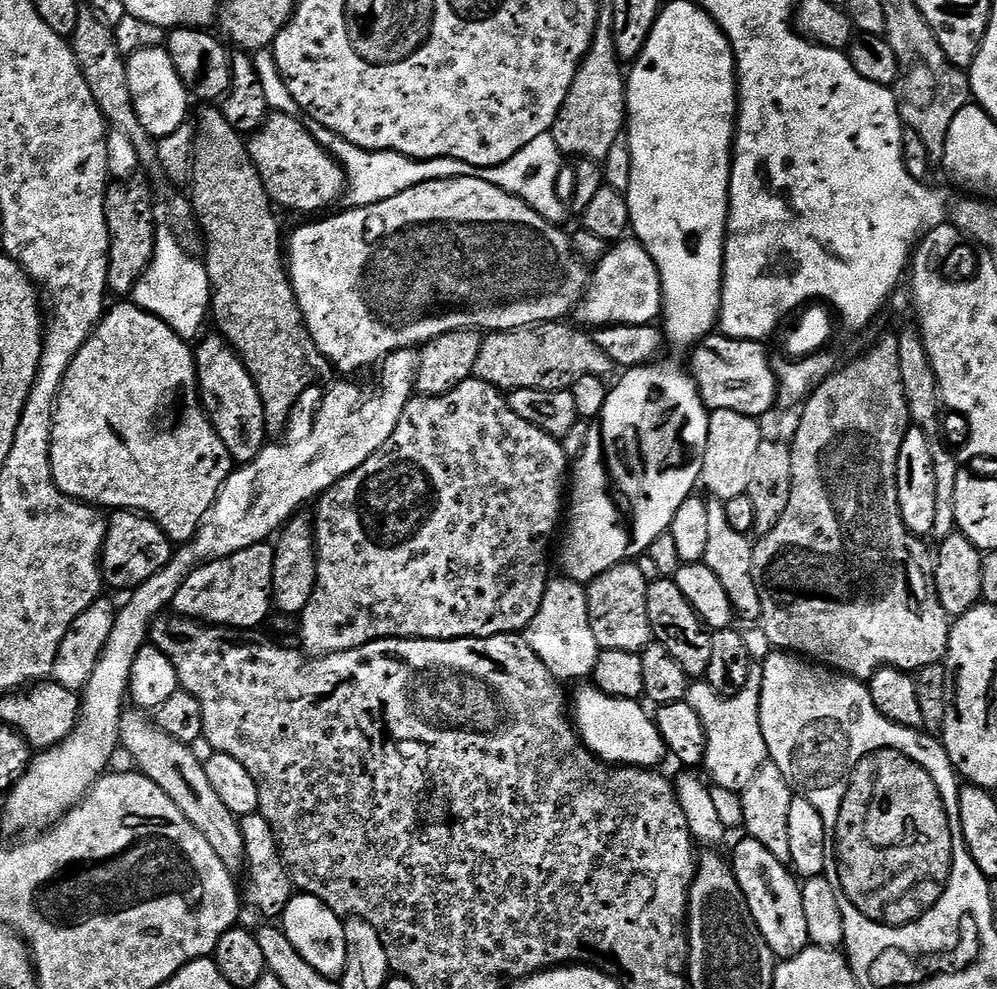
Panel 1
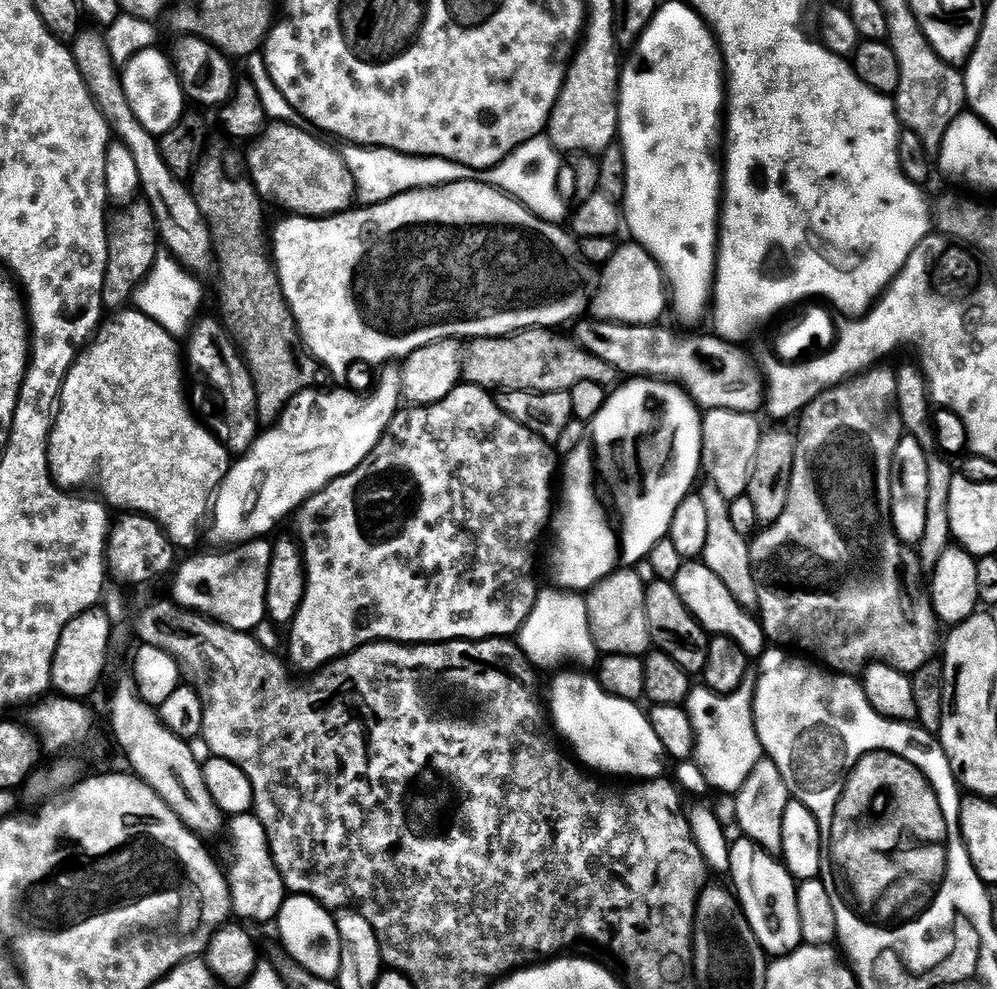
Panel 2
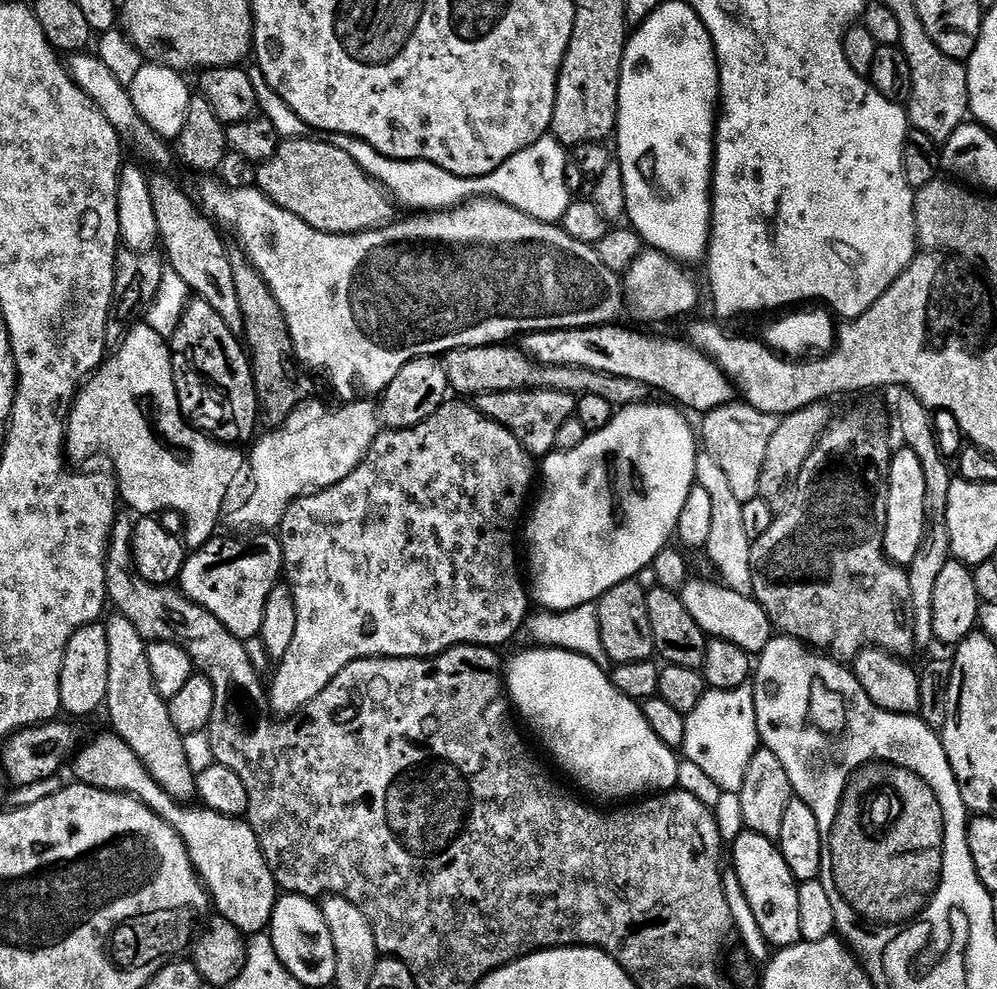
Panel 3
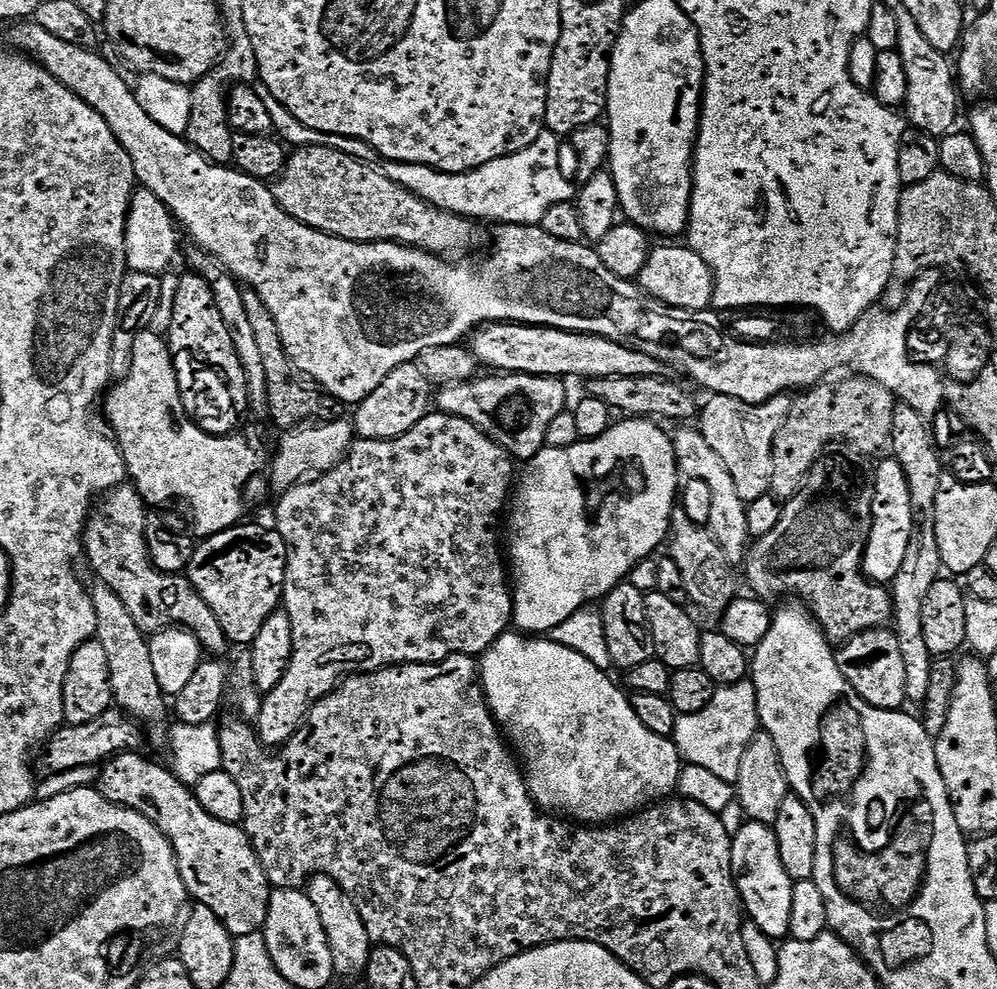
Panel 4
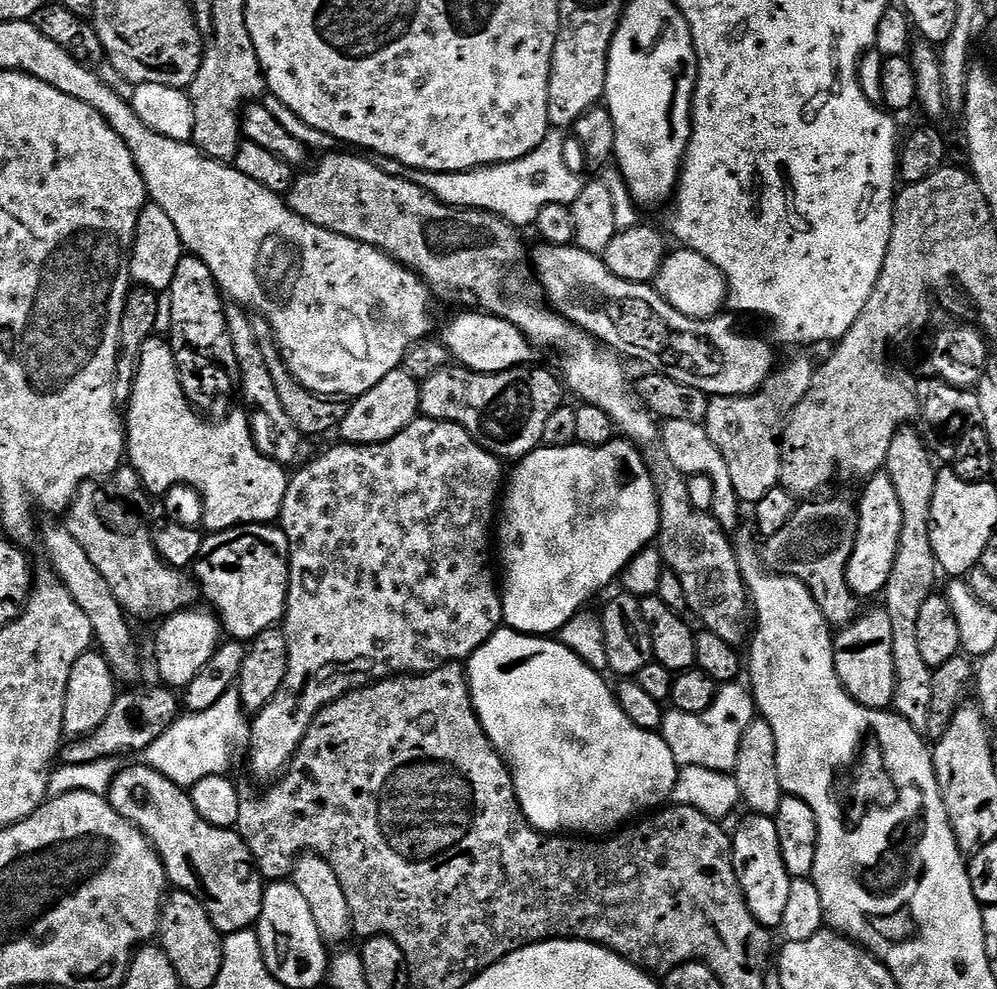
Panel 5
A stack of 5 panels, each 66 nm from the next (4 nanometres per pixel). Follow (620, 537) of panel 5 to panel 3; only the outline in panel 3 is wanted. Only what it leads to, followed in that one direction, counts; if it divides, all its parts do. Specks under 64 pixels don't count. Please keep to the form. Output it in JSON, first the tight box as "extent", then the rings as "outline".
{"extent":[522,402,698,612],"outline":[[[637,402],[623,405],[613,415],[602,430],[589,432],[582,446],[574,446],[569,452],[548,453],[542,460],[542,480],[544,476],[544,489],[540,492],[540,501],[533,503],[530,515],[522,528],[522,536],[528,539],[528,568],[532,571],[530,576],[530,596],[533,601],[540,603],[539,607],[546,612],[569,612],[575,608],[592,606],[599,601],[605,592],[618,586],[624,580],[636,578],[644,567],[653,566],[656,555],[664,548],[669,547],[670,541],[676,536],[678,518],[682,514],[682,506],[686,506],[686,498],[690,498],[690,490],[696,484],[696,457],[698,455],[698,436],[692,433],[685,413],[679,407],[668,404],[652,404],[653,402]]]}

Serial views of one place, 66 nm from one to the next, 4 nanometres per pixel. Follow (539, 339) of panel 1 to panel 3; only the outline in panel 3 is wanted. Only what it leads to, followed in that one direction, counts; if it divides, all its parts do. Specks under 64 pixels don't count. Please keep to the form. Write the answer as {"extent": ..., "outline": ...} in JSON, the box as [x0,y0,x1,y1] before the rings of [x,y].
{"extent":[442,343,650,406],"outline":[[[507,343],[486,344],[482,348],[456,348],[453,352],[447,353],[443,357],[442,363],[446,370],[448,387],[453,393],[461,392],[461,397],[475,398],[484,392],[505,392],[514,388],[554,388],[559,392],[570,392],[573,394],[598,394],[609,397],[616,406],[644,402],[649,399],[650,390],[642,382],[634,382],[630,378],[618,378],[610,374],[602,374],[598,370],[590,368],[571,368],[570,366],[558,366],[557,364],[540,364],[532,359],[527,352],[519,347],[508,348]]]}

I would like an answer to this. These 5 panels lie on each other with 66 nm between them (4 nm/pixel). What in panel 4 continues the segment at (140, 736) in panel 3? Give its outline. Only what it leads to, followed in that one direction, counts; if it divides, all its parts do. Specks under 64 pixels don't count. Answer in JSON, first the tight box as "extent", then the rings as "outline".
{"extent":[90,582,168,725],"outline":[[[96,582],[90,591],[94,602],[94,614],[98,614],[95,639],[102,642],[106,650],[106,662],[110,662],[110,686],[115,707],[123,708],[133,720],[141,725],[160,724],[168,708],[164,691],[158,686],[154,666],[150,659],[149,637],[130,618],[130,610],[122,603],[122,598],[110,590],[110,586]]]}

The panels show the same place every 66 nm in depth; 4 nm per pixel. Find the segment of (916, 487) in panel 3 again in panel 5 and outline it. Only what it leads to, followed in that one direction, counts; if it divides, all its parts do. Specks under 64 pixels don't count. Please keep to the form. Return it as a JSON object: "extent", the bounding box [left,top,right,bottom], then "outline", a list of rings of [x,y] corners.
{"extent":[846,470,902,598],"outline":[[[881,470],[875,476],[867,477],[864,493],[858,499],[856,514],[856,541],[846,566],[846,582],[850,590],[858,598],[864,596],[879,597],[890,578],[890,570],[894,568],[894,558],[898,554],[898,538],[902,534],[902,506],[898,506],[898,493],[894,491],[894,482],[890,482],[887,471]]]}

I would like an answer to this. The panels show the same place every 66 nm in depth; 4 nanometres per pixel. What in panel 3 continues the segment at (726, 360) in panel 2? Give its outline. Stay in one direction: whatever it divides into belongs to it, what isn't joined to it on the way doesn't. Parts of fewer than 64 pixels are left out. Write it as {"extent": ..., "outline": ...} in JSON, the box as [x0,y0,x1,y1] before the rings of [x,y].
{"extent":[522,323,734,414],"outline":[[[614,323],[599,324],[593,328],[554,328],[551,332],[530,332],[523,337],[522,348],[540,364],[590,368],[602,374],[642,382],[649,390],[658,388],[673,396],[668,398],[677,405],[693,408],[699,414],[733,403],[734,385],[728,375],[691,343],[683,339],[663,340],[660,336],[647,336],[644,332],[620,327],[619,323]]]}

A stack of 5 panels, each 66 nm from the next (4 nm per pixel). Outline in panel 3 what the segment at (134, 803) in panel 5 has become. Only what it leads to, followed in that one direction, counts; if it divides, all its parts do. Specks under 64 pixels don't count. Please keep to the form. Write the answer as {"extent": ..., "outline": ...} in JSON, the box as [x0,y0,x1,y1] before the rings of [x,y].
{"extent":[70,734,278,934],"outline":[[[115,734],[100,736],[83,745],[77,751],[71,761],[70,768],[76,771],[75,779],[82,784],[88,784],[91,788],[101,788],[104,792],[123,792],[126,796],[133,796],[135,800],[141,800],[154,814],[158,814],[172,827],[182,838],[182,842],[188,851],[188,857],[200,873],[200,879],[204,881],[204,887],[208,890],[211,903],[215,911],[229,920],[229,922],[245,934],[263,932],[272,923],[272,911],[276,909],[278,899],[278,885],[272,872],[268,868],[268,860],[260,849],[258,838],[254,830],[249,826],[247,819],[235,816],[223,816],[212,812],[203,806],[189,806],[187,803],[175,800],[175,798],[162,788],[155,778],[142,766],[138,754],[126,746],[122,737]]]}

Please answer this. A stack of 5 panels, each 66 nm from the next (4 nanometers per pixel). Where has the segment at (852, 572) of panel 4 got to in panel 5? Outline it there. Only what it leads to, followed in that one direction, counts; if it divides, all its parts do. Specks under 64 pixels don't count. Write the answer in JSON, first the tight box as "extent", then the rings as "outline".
{"extent":[759,498,861,626],"outline":[[[820,498],[809,499],[807,502],[801,503],[799,506],[797,506],[794,510],[794,514],[790,518],[790,522],[786,522],[786,526],[782,526],[782,530],[778,530],[778,534],[769,536],[763,541],[764,548],[762,544],[762,547],[759,549],[759,554],[764,567],[767,568],[769,572],[775,572],[778,576],[789,576],[790,578],[794,578],[798,582],[802,582],[803,584],[805,584],[805,586],[810,590],[810,594],[814,598],[814,602],[818,606],[818,610],[822,610],[822,614],[824,615],[824,617],[826,617],[826,619],[828,619],[829,625],[843,626],[846,624],[851,624],[852,621],[856,619],[858,613],[861,611],[861,601],[856,595],[854,595],[854,593],[852,593],[852,591],[850,590],[850,586],[846,582],[846,566],[848,565],[848,559],[850,558],[850,554],[852,553],[852,547],[854,546],[854,542],[856,541],[856,514],[858,508],[857,505],[853,503],[853,501],[851,504],[851,502],[848,500],[816,499]]]}

